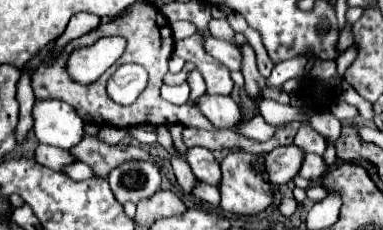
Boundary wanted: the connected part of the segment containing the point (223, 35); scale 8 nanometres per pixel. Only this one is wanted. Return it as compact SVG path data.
M211 18L211 20L209 20L209 30L211 30L211 34L213 34L215 38L221 38L221 40L233 42L235 32L231 30L231 26L229 26L229 22L227 22L225 18L219 18L219 20Z

